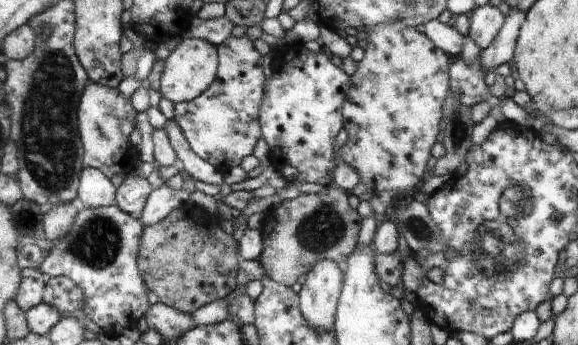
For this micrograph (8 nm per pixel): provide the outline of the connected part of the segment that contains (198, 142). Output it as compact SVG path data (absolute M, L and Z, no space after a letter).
M248 35L230 37L218 47L218 53L220 53L218 79L196 101L174 105L176 115L174 119L180 123L192 149L202 159L210 161L220 173L226 175L234 167L240 167L246 157L258 153L256 143L260 137L264 137L264 131L258 125L258 121L266 97L264 95L266 75L262 69L262 55Z

